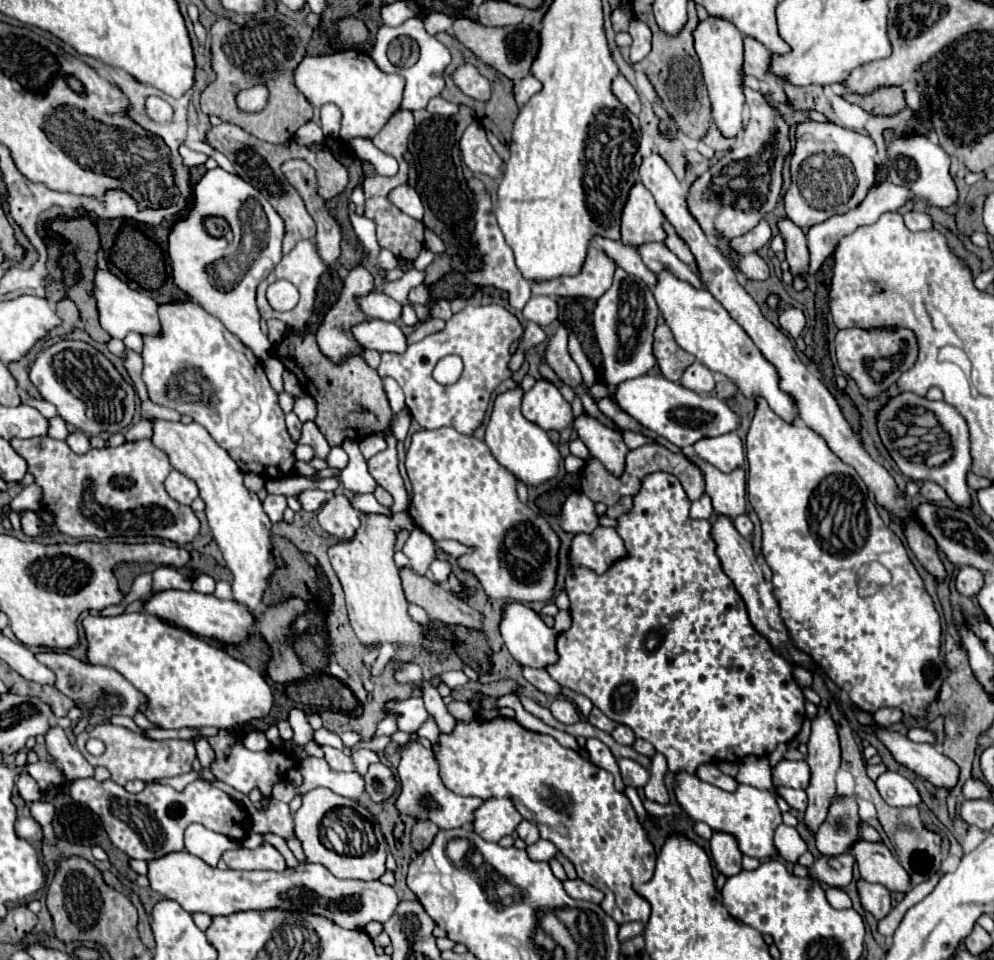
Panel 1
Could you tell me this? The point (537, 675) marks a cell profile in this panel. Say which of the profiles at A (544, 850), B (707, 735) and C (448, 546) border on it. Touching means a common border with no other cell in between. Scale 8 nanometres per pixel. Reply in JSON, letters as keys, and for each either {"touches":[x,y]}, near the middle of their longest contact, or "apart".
{"A":"apart","B":{"touches":[553,679]},"C":"apart"}

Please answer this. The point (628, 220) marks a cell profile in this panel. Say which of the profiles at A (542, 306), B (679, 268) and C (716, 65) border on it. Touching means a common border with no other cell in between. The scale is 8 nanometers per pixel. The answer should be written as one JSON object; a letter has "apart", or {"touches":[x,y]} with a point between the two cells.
{"A":"apart","B":{"touches":[649,241]},"C":"apart"}

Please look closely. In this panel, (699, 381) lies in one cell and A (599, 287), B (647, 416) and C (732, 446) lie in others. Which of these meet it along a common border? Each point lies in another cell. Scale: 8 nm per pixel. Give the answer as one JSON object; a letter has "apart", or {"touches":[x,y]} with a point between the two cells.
{"A":"apart","B":{"touches":[693,390]},"C":"apart"}

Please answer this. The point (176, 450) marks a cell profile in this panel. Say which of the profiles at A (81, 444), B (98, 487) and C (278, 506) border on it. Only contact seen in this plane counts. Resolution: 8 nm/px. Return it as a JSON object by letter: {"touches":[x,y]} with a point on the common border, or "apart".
{"A":"apart","B":{"touches":[164,452]},"C":{"touches":[266,513]}}

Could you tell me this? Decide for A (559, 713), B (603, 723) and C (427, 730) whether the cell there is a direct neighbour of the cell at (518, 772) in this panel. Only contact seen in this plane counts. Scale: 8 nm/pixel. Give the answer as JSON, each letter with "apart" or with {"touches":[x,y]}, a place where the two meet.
{"A":"apart","B":"apart","C":{"touches":[438,740]}}

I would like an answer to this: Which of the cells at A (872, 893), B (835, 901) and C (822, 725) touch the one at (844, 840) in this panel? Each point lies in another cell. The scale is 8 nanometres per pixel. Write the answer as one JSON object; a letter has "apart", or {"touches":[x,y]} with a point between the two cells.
{"A":"apart","B":"apart","C":{"touches":[826,814]}}

